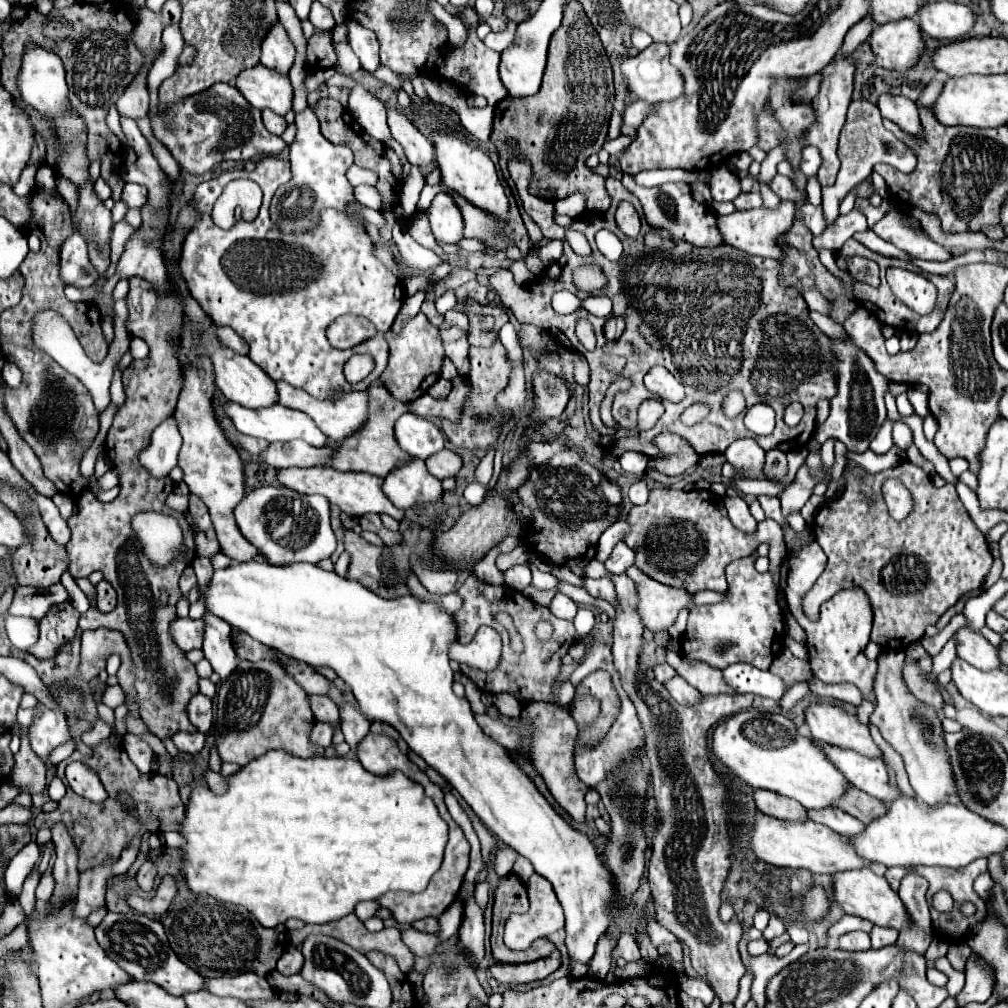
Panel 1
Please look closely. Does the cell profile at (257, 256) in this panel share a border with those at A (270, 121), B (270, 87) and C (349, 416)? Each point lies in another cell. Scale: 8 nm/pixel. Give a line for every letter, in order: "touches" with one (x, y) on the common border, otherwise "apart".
A: apart
B: apart
C: touches (295, 387)

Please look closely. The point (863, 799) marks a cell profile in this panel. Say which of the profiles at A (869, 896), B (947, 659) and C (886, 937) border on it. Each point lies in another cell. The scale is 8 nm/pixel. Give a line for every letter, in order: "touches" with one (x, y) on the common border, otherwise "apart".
A: apart
B: apart
C: apart

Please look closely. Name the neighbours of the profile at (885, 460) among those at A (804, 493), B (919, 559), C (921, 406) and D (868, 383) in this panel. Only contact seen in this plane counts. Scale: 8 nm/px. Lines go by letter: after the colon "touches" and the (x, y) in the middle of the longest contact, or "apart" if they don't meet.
A: apart
B: touches (879, 471)
C: apart
D: touches (857, 452)

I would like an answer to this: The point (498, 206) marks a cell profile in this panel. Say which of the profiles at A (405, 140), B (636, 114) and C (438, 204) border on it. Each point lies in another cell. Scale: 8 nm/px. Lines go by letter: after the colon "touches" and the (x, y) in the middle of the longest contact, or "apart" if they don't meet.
A: touches (434, 153)
B: apart
C: touches (434, 197)

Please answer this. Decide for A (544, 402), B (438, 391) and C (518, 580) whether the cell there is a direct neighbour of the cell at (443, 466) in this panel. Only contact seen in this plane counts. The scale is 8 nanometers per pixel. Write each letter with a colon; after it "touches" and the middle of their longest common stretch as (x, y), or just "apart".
A: apart
B: apart
C: apart

